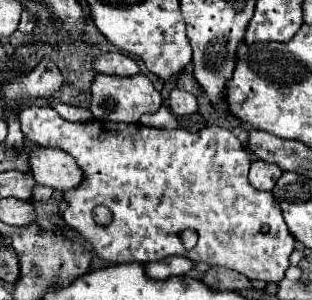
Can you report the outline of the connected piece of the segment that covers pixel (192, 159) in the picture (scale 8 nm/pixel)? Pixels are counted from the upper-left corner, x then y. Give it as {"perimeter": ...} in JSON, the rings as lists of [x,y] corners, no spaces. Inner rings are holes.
{"perimeter":[[[25,107],[21,113],[19,113],[19,121],[21,125],[21,131],[25,138],[29,141],[33,141],[35,145],[41,145],[41,147],[55,147],[55,149],[61,149],[65,153],[69,153],[71,157],[77,157],[77,163],[79,167],[83,169],[83,182],[68,191],[63,193],[64,199],[68,202],[68,209],[63,213],[63,219],[69,227],[73,227],[75,231],[79,231],[89,243],[91,243],[91,249],[93,253],[103,259],[103,261],[109,261],[109,263],[133,263],[133,261],[139,261],[139,263],[151,263],[151,261],[161,261],[165,257],[171,257],[171,255],[181,255],[181,257],[187,257],[191,261],[203,261],[211,267],[227,267],[227,269],[235,269],[239,273],[243,273],[245,277],[249,279],[257,279],[257,281],[273,281],[273,283],[279,283],[283,277],[285,277],[285,271],[287,267],[291,265],[289,263],[289,255],[291,251],[295,249],[295,237],[289,235],[289,229],[283,221],[283,215],[281,215],[281,207],[279,203],[275,201],[275,197],[269,193],[269,191],[257,191],[249,181],[247,181],[247,171],[249,171],[249,165],[251,165],[251,155],[249,151],[241,145],[241,141],[229,131],[229,129],[223,129],[223,127],[217,127],[217,125],[207,125],[203,129],[199,129],[197,133],[189,133],[187,129],[155,129],[155,127],[145,127],[141,123],[107,123],[107,121],[93,121],[93,123],[69,123],[65,119],[61,119],[55,109],[51,107]],[[97,205],[105,205],[111,209],[113,213],[113,221],[111,225],[107,227],[99,227],[95,221],[93,221],[93,209]],[[183,229],[193,229],[197,231],[199,235],[199,243],[191,249],[191,251],[185,251],[183,249],[183,243],[179,239],[179,233]]]}

